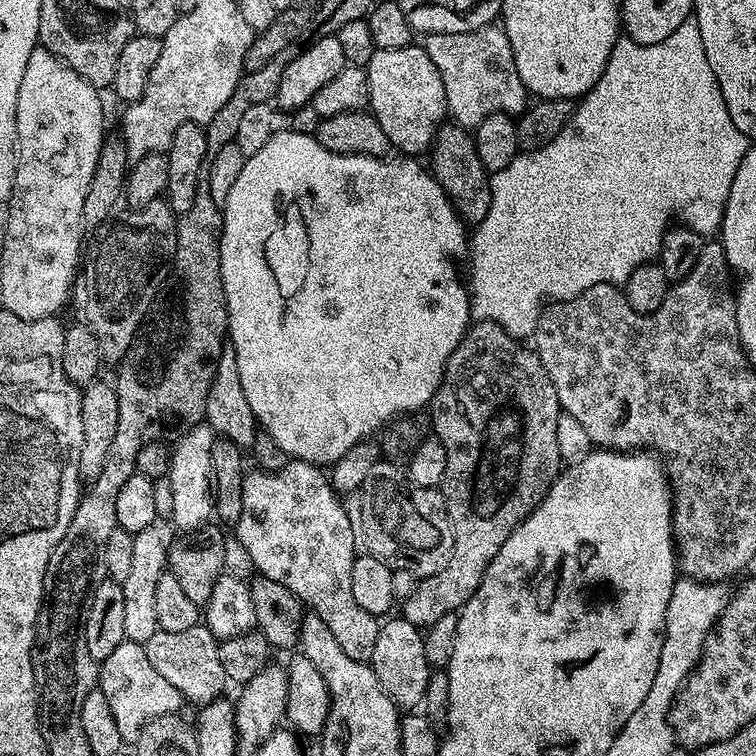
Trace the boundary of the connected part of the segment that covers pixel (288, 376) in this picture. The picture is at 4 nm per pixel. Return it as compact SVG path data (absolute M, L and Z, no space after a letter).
M291 130L280 131L273 131L270 142L266 142L266 146L262 146L262 150L258 150L258 154L245 159L242 166L242 174L238 174L238 178L234 181L234 186L226 198L226 202L222 205L223 211L226 213L226 230L220 234L220 273L222 274L222 286L224 287L224 301L228 307L227 339L230 341L230 346L236 355L238 374L242 378L242 390L246 390L246 402L250 402L250 410L254 410L257 425L263 431L268 432L270 438L274 438L274 442L278 442L280 449L289 458L305 460L306 463L317 466L332 466L355 444L359 444L360 441L367 441L372 436L371 432L377 431L376 433L379 433L389 420L394 420L397 416L402 416L409 412L421 411L425 406L431 405L432 395L436 393L438 386L444 381L444 371L448 365L450 354L454 354L458 342L462 342L462 338L465 332L468 331L470 321L472 320L470 292L466 287L465 281L464 284L460 281L460 272L456 269L456 264L462 263L463 260L465 263L466 257L469 255L470 236L466 231L464 221L461 220L460 215L454 210L454 206L450 202L448 195L442 190L442 186L432 177L431 171L424 169L423 172L420 169L419 163L421 161L419 159L396 158L400 160L392 160L393 158L381 158L379 156L334 154L330 150L326 150L326 146L319 144L315 136L298 134Z

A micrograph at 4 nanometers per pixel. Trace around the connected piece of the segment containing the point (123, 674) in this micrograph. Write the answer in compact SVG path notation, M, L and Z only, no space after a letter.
M126 640L106 658L98 668L98 691L106 694L106 703L114 713L114 722L118 726L118 734L122 734L125 745L134 746L142 734L142 730L154 718L163 716L174 716L181 711L180 707L185 707L186 701L184 695L158 670L154 670L150 658L146 654L143 644L136 644L133 640Z

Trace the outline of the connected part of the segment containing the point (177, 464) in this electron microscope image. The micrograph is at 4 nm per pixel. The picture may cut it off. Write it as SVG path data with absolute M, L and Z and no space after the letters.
M207 422L195 424L186 435L179 437L172 448L172 457L168 460L166 479L170 482L170 494L174 494L174 506L171 523L184 532L200 528L214 516L214 481L212 479L212 459L210 450L218 439Z

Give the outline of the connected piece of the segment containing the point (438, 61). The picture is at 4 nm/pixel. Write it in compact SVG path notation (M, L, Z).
M489 26L466 34L427 34L422 46L430 54L430 62L442 74L446 86L447 115L464 128L475 130L490 114L506 114L516 118L528 107L528 87L518 78L514 66L514 50L506 38L503 27Z

